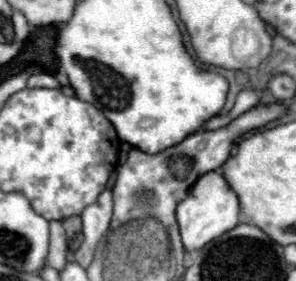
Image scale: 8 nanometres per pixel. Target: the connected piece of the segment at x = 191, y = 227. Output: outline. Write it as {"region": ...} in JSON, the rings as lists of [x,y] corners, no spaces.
{"region":[[[208,171],[190,187],[184,201],[176,207],[176,219],[180,225],[180,235],[186,251],[198,251],[208,241],[216,239],[218,235],[234,229],[240,221],[240,205],[236,193],[230,189],[226,177],[220,171]]]}

